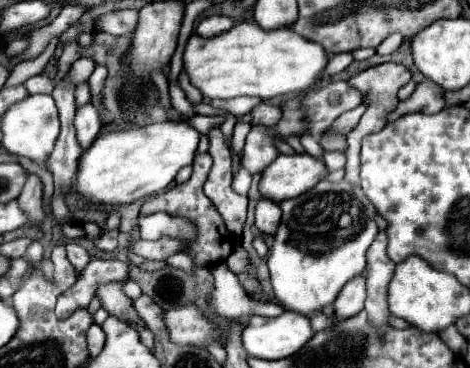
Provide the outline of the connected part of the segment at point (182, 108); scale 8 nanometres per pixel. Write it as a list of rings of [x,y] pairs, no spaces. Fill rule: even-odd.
[[[169,90],[169,94],[171,94],[171,104],[173,104],[173,108],[175,108],[177,112],[187,114],[187,116],[193,116],[193,114],[195,114],[195,110],[193,110],[193,106],[189,104],[187,96],[183,94],[183,90]]]

